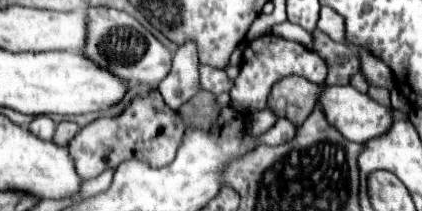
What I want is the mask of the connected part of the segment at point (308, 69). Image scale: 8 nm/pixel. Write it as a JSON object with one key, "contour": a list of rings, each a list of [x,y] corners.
{"contour":[[[273,33],[261,35],[257,39],[253,39],[243,51],[241,71],[231,89],[231,101],[239,111],[243,111],[247,115],[255,113],[257,109],[261,111],[267,107],[267,99],[269,99],[269,91],[273,89],[273,83],[277,83],[277,79],[285,79],[289,75],[299,75],[299,77],[305,77],[305,79],[321,85],[327,77],[327,65],[317,53],[305,49],[303,45],[299,45],[295,41],[287,41]]]}

